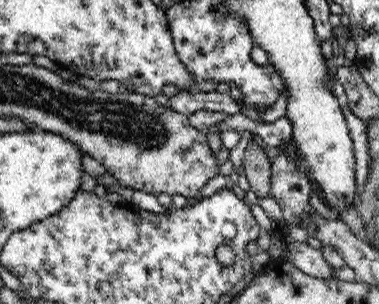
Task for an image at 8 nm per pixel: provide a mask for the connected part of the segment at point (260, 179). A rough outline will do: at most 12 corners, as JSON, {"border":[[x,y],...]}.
{"border":[[250,142],[243,166],[257,198],[271,195],[272,165],[262,147]]}

